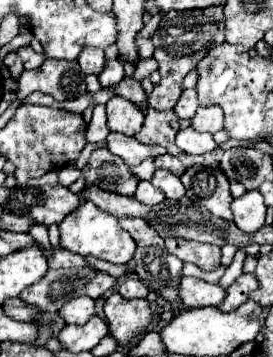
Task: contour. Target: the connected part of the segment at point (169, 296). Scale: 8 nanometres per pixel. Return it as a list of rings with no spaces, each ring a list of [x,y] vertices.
[[[120,219],[120,225],[136,239],[136,275],[140,279],[144,279],[148,285],[164,285],[160,289],[156,289],[168,303],[172,303],[174,307],[182,307],[180,301],[180,279],[182,279],[182,265],[184,261],[180,261],[178,257],[172,257],[172,253],[166,251],[164,247],[164,239],[144,221],[144,219]]]

